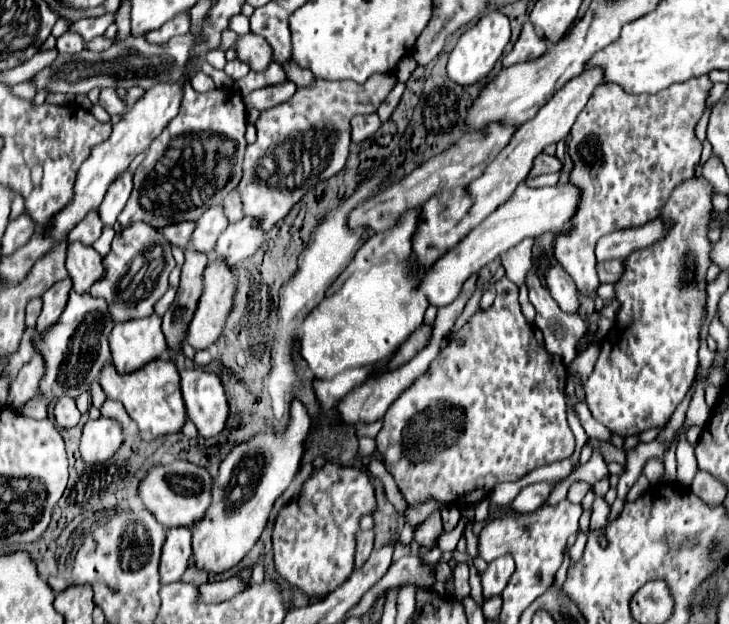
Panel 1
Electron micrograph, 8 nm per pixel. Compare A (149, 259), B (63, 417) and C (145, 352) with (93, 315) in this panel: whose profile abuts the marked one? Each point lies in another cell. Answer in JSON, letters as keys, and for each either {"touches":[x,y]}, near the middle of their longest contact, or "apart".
{"A":{"touches":[106,302]},"B":{"touches":[63,396]},"C":{"touches":[108,343]}}

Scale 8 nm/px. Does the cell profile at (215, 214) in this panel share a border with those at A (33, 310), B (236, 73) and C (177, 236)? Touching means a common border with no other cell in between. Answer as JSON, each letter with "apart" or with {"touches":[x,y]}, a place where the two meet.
{"A":"apart","B":"apart","C":{"touches":[192,233]}}

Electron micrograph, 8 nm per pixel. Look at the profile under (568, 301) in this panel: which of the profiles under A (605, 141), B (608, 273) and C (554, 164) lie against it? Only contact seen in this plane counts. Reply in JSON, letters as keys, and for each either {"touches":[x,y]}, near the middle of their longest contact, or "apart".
{"A":{"touches":[568,274]},"B":"apart","C":"apart"}

